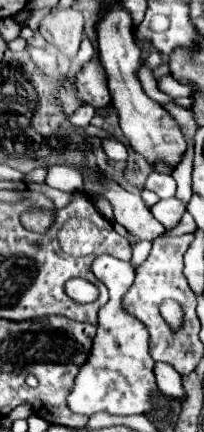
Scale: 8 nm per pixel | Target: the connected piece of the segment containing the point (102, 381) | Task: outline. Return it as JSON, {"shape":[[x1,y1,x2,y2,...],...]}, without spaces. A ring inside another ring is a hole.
{"shape":[[98,256,92,264,92,272,94,276,104,282,108,286,110,292,110,300,106,302,106,306,102,306,98,310,98,334,94,338,94,346,90,350,90,356,86,360,86,364,82,366,82,370,78,372,76,380,74,380,74,388,68,394,66,402,68,408,74,414,84,414,84,416,92,416,94,412,110,412,110,414,118,414,129,416,135,414,145,414,152,412,156,408,156,400,152,400,152,394,156,394,156,376,154,376,154,360,150,356,150,332,146,330,146,326,136,320,134,316,130,316,122,304,126,292,130,290,130,284,134,282,134,268,130,266,130,262,122,262,118,258,112,256]]}

